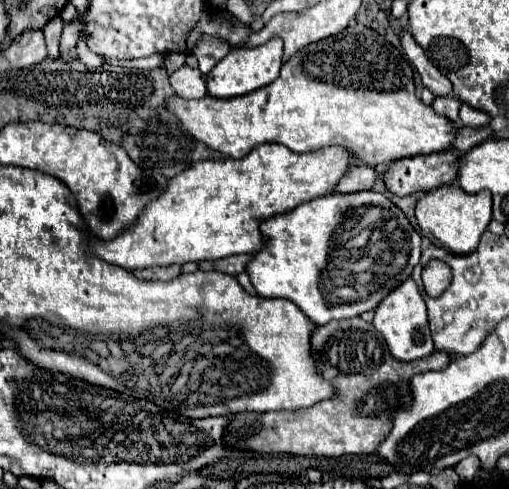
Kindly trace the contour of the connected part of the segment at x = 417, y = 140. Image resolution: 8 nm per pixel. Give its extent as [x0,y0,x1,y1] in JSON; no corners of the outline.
[168,24,456,166]

